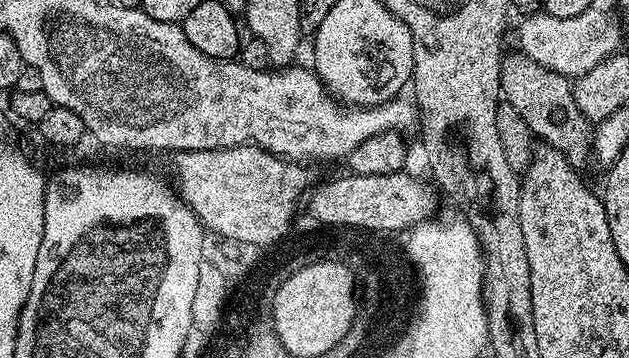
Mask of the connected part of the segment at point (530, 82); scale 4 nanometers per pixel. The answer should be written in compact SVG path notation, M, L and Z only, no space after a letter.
M518 52L508 53L499 68L499 88L502 97L529 124L532 135L542 143L561 152L576 168L583 168L593 154L593 123L577 108L572 79L553 72L537 60Z

